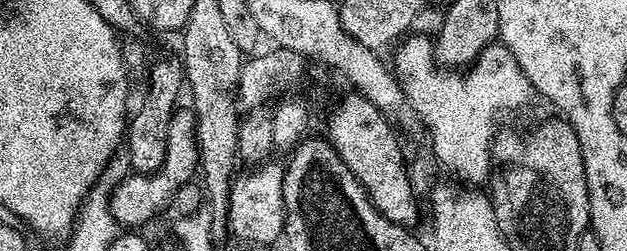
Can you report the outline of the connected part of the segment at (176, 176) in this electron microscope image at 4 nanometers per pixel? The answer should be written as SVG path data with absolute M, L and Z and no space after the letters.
M182 105L175 108L172 121L168 127L168 148L164 163L152 174L135 175L131 173L121 181L111 196L113 215L121 226L130 225L136 229L160 214L166 207L173 204L175 193L182 185L191 182L200 167L198 156L198 137L195 113L191 106Z

